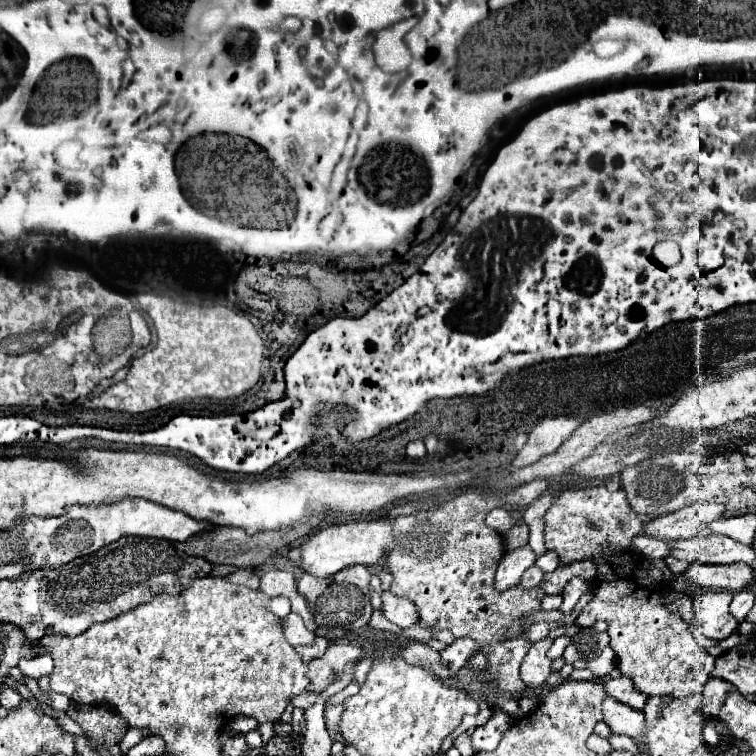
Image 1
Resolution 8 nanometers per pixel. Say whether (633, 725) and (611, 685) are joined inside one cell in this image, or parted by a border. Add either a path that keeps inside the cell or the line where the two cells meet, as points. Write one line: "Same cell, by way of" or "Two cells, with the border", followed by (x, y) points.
Two cells, with the border (607, 696), (612, 696), (616, 701), (619, 701), (624, 705), (628, 705), (628, 707), (636, 709), (636, 711), (642, 711)

